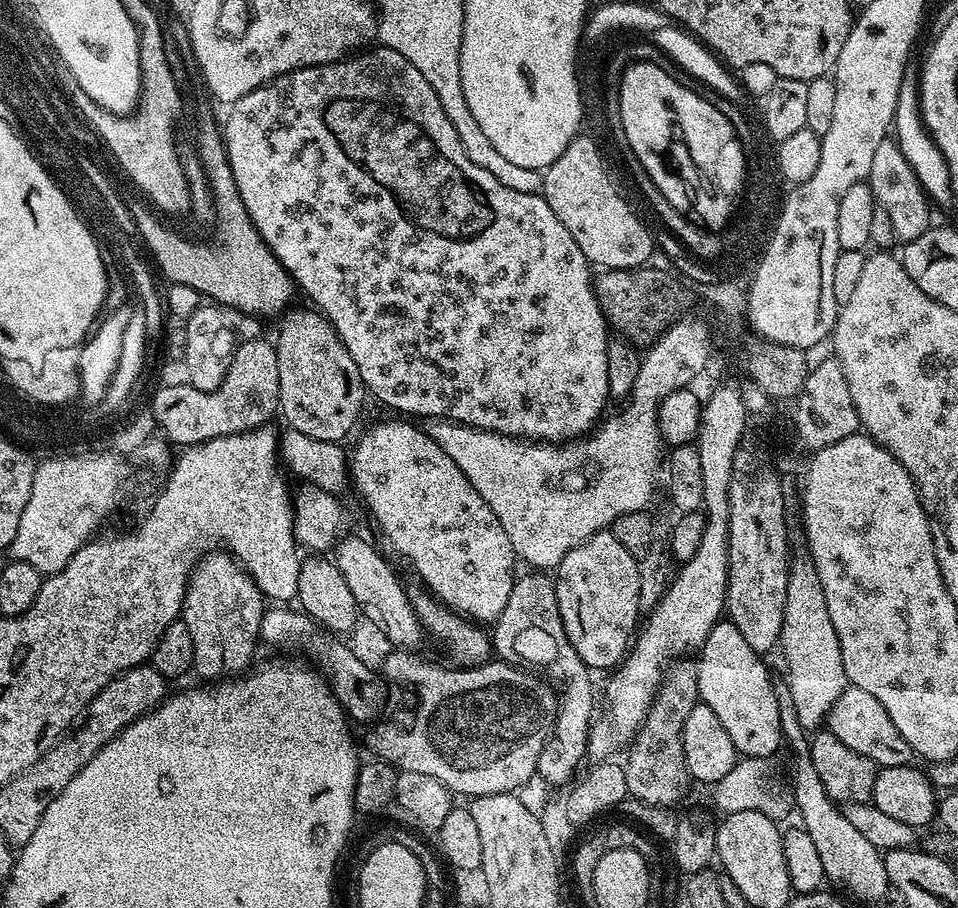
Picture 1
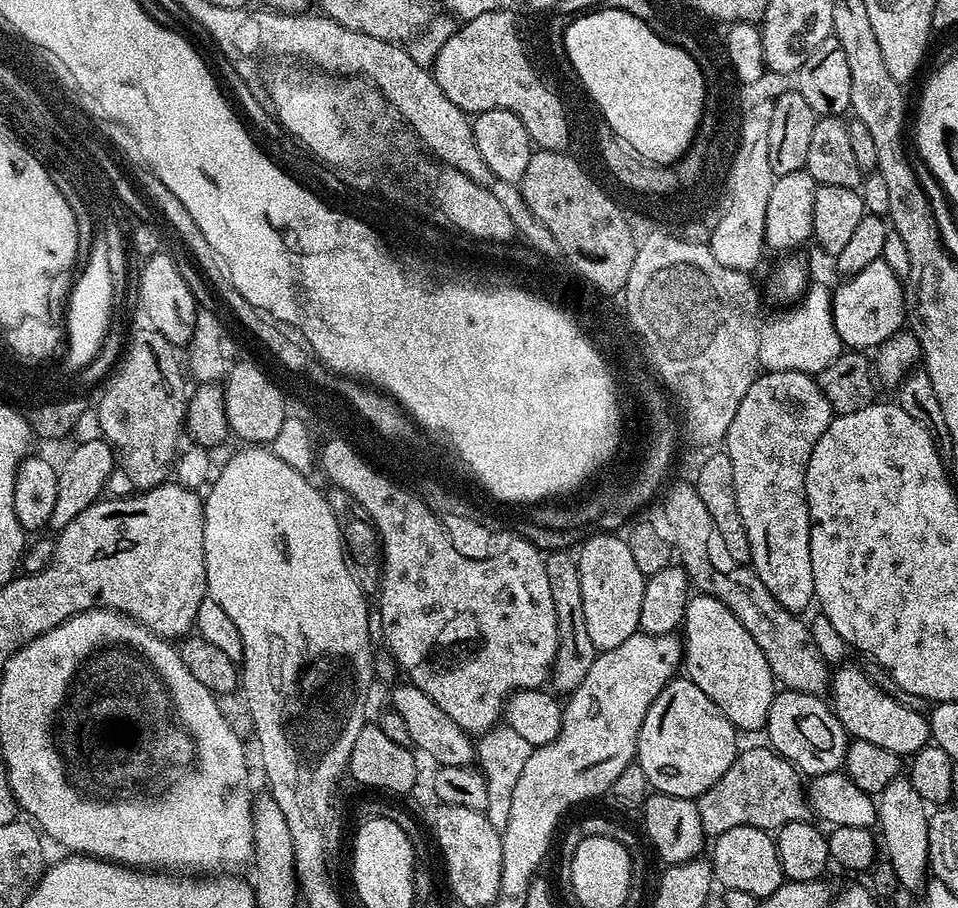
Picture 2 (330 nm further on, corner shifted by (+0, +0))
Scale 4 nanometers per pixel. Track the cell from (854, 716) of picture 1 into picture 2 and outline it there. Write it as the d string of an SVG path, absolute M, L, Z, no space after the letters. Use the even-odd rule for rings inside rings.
M787 690L777 691L776 697L772 699L767 732L767 743L774 751L796 765L808 778L841 771L850 743L842 722L838 722L835 712L821 697Z

